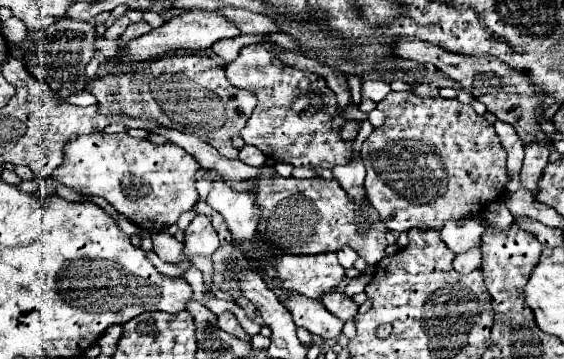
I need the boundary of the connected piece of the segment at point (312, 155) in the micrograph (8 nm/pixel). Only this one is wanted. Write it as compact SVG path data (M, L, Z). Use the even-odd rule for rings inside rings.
M266 43L246 45L238 57L226 65L226 77L234 87L252 91L258 97L258 105L250 115L250 121L242 129L242 139L248 145L258 147L266 157L274 161L286 161L294 167L334 167L346 165L352 155L352 143L340 139L340 129L332 129L330 121L336 115L336 95L326 81L316 73L304 73L290 67L282 67L282 61L268 53ZM304 93L326 95L326 111L306 111L308 119L292 113L294 99Z

